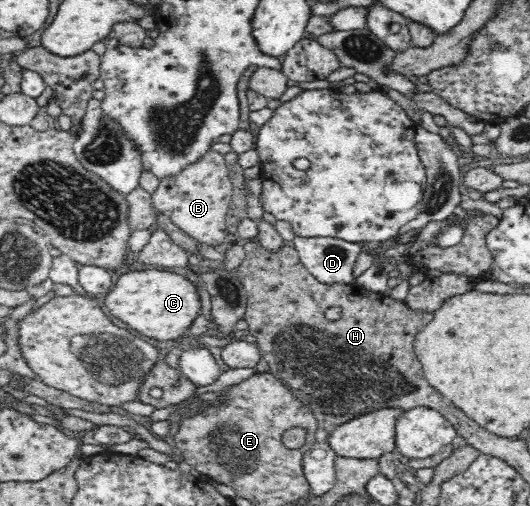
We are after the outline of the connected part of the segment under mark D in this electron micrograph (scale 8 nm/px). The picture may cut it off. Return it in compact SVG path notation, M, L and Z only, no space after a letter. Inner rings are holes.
M296 235L290 243L297 251L305 269L323 285L343 285L344 287L356 284L353 276L353 265L361 247L356 243L338 240L335 237L301 237Z

